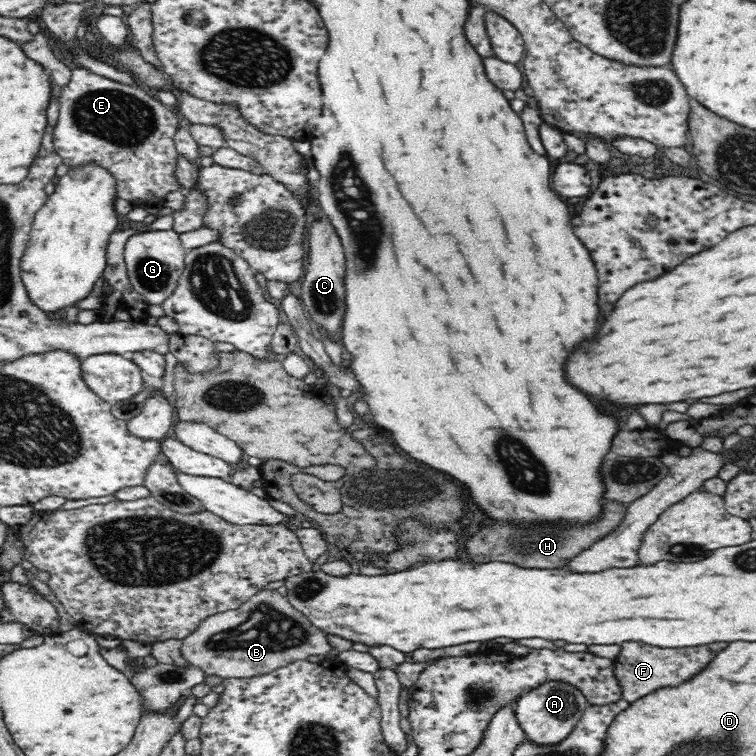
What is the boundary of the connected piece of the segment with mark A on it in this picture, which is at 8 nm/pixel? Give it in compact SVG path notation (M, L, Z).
M544 682L538 688L522 693L514 706L516 719L526 733L526 739L538 745L551 745L564 740L582 718L588 699L568 682Z

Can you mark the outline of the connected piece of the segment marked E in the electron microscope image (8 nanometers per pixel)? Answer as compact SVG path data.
M76 67L71 69L72 75L70 82L66 86L62 86L59 89L59 114L56 124L53 126L53 143L55 147L55 152L64 159L64 164L62 167L57 169L57 175L59 177L65 176L66 172L69 170L69 167L82 167L83 165L88 165L89 163L96 163L100 167L106 169L114 179L116 179L116 192L117 196L121 199L124 199L132 204L133 207L154 207L163 205L165 199L167 198L166 194L168 192L174 192L180 190L180 183L177 182L176 177L176 164L179 158L175 143L174 136L176 130L178 130L178 116L172 110L169 110L167 106L160 103L156 97L148 95L144 92L142 87L134 87L120 82L114 81L114 79L106 78L104 76L94 73L90 69L84 69L84 67Z

